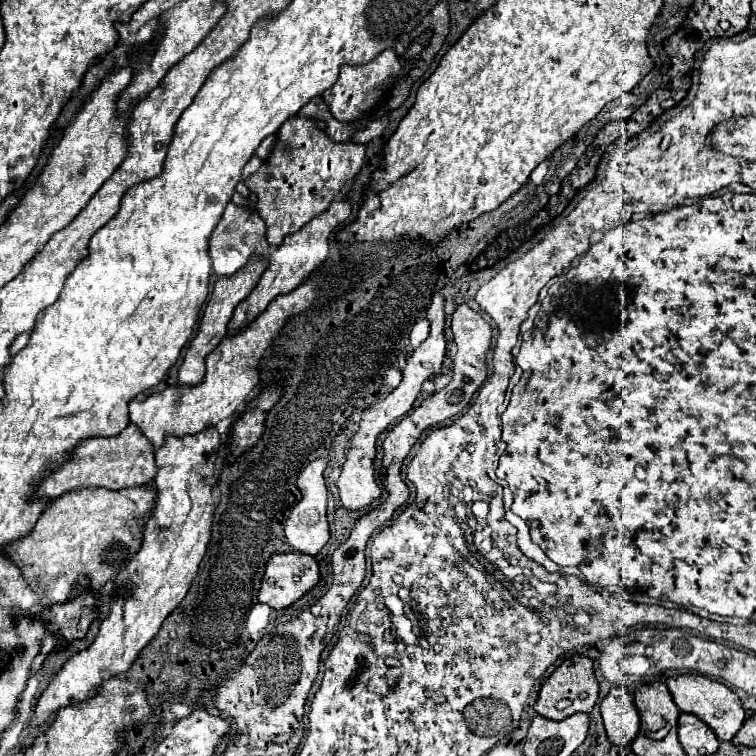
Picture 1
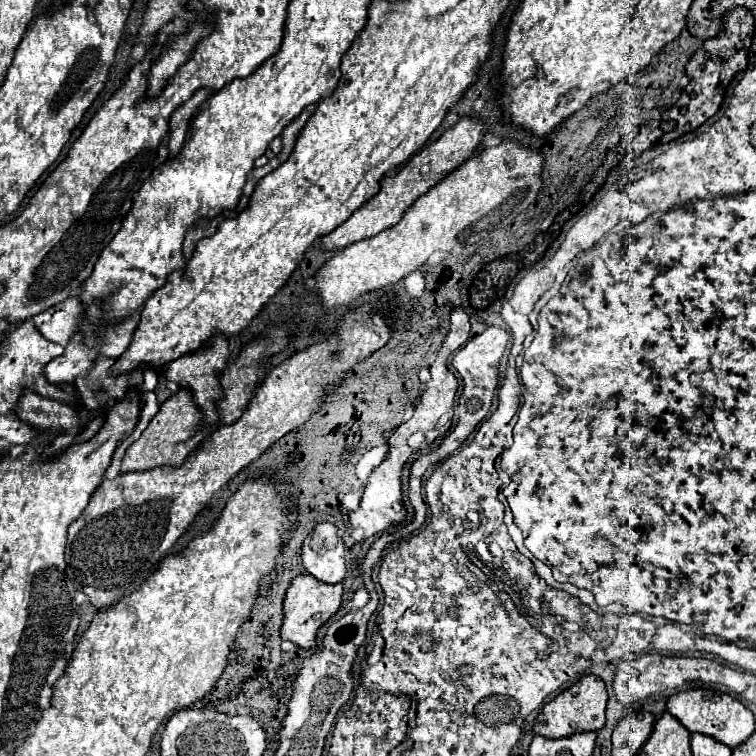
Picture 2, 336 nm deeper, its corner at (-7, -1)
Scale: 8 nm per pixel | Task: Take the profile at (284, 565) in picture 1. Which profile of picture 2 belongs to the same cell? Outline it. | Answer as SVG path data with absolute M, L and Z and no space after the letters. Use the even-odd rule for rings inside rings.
M300 574L296 576L284 596L284 622L280 628L282 640L290 640L302 648L314 648L316 642L316 632L318 628L340 608L342 600L342 584L324 584L316 580L312 574Z

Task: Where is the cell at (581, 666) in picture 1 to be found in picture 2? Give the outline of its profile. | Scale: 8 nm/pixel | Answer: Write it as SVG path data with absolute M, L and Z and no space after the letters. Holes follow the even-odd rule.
M582 676L576 684L566 688L554 700L550 700L534 722L534 732L546 738L564 738L574 732L588 732L600 730L604 726L604 712L606 712L606 686L598 676Z

